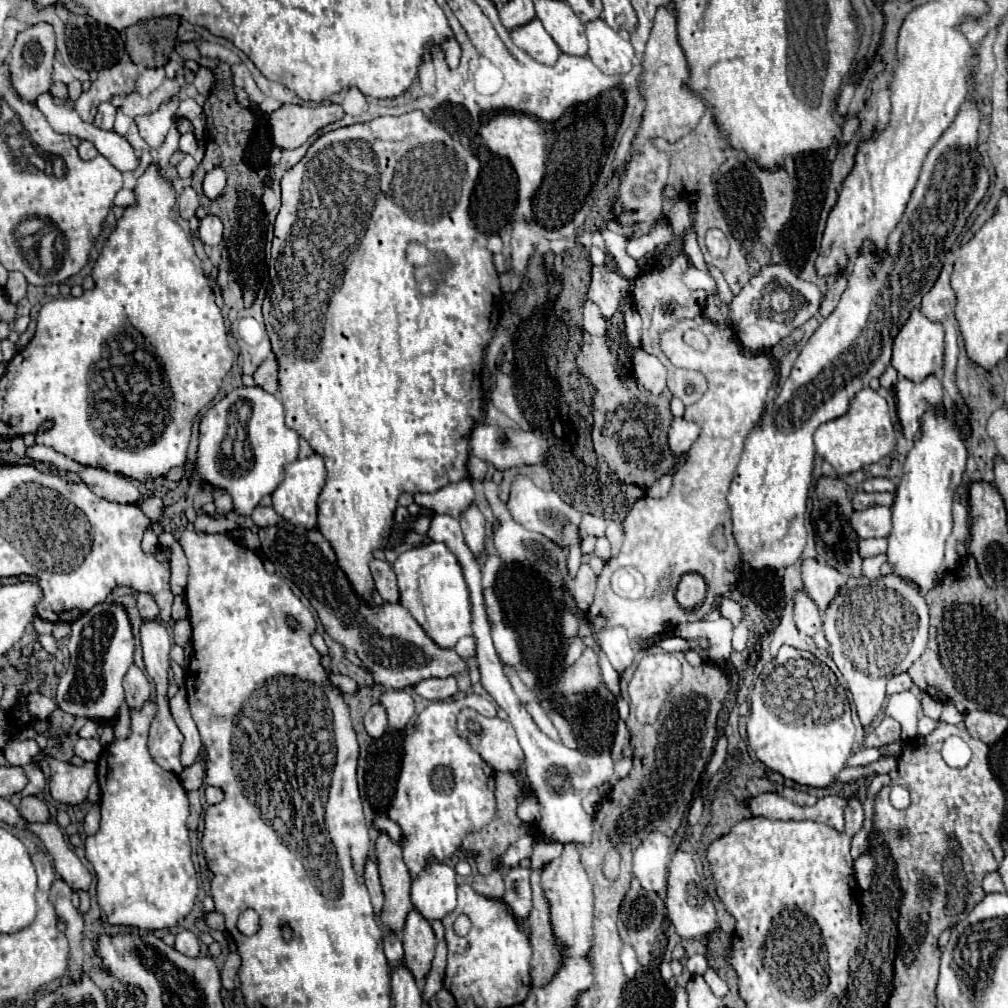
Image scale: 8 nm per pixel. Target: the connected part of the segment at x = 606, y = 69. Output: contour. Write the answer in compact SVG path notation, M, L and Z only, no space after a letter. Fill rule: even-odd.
M594 20L586 24L588 36L588 56L604 74L628 74L632 68L634 48L630 40L622 38L616 30L612 30L604 20Z

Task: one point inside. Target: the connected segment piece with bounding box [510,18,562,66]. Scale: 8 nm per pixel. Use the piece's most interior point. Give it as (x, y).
(532, 38)

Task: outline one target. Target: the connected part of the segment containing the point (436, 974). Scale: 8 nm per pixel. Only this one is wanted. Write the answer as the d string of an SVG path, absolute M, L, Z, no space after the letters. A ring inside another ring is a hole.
M438 942L436 944L436 956L434 956L434 962L432 962L432 970L426 978L426 986L424 986L424 992L422 992L424 1002L428 1002L438 990L442 990L444 968L446 968L446 944Z

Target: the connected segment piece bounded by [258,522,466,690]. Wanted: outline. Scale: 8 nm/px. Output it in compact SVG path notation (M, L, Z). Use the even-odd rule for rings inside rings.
M280 522L272 528L258 528L258 536L264 554L276 566L276 572L292 580L302 590L302 594L310 600L312 608L318 612L326 634L332 640L340 642L346 650L354 650L356 656L364 662L364 668L370 670L376 684L388 690L404 690L416 686L422 680L448 678L464 670L464 660L450 648L438 648L406 608L390 602L376 606L362 600L354 592L346 574L340 570L334 548L318 530L300 530L290 522Z

